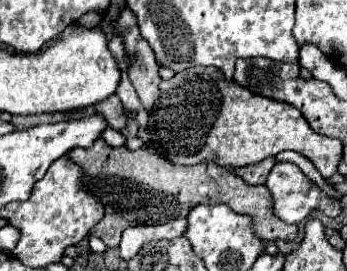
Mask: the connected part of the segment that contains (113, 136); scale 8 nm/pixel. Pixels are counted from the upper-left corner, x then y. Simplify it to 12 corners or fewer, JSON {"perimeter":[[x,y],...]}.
{"perimeter":[[115,129],[101,135],[109,145],[123,147],[127,137]]}

